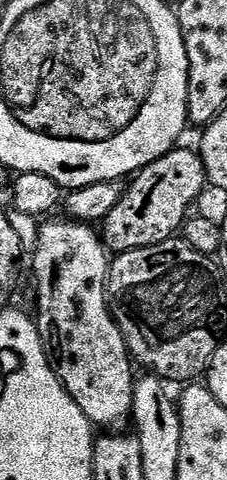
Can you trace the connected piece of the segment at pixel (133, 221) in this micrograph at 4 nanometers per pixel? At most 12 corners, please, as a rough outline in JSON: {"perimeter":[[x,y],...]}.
{"perimeter":[[197,150],[129,180],[100,224],[107,252],[181,232],[208,187]]}

